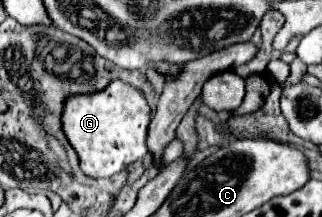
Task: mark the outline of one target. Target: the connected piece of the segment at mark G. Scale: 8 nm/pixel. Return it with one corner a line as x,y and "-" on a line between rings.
120,80
112,82
102,92
70,98
68,104
64,104
64,116
62,116
64,134
78,152
82,170
92,178
110,178
146,156
148,122
150,122
150,106
146,104
144,96
136,88

